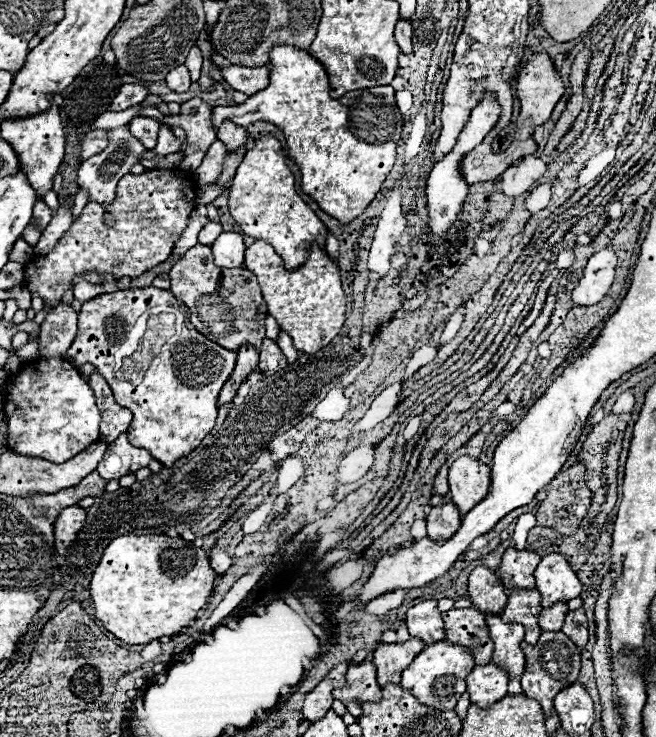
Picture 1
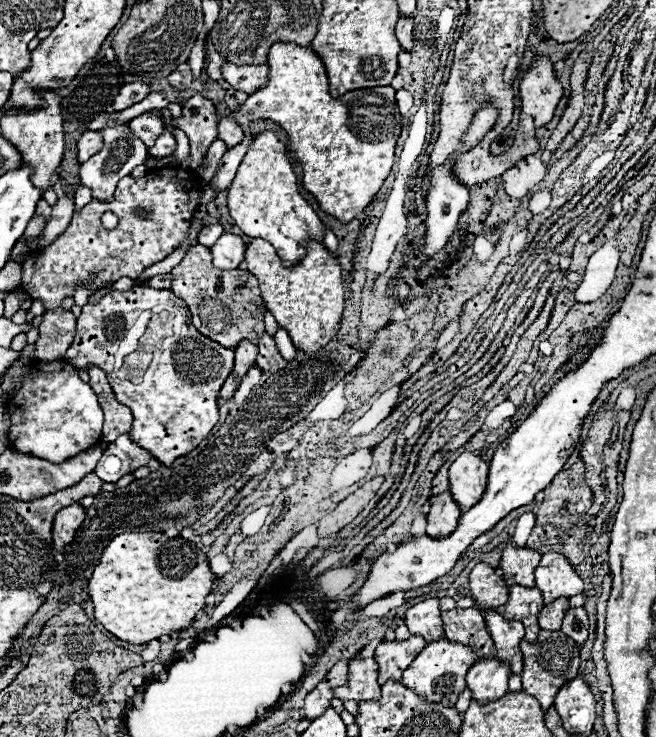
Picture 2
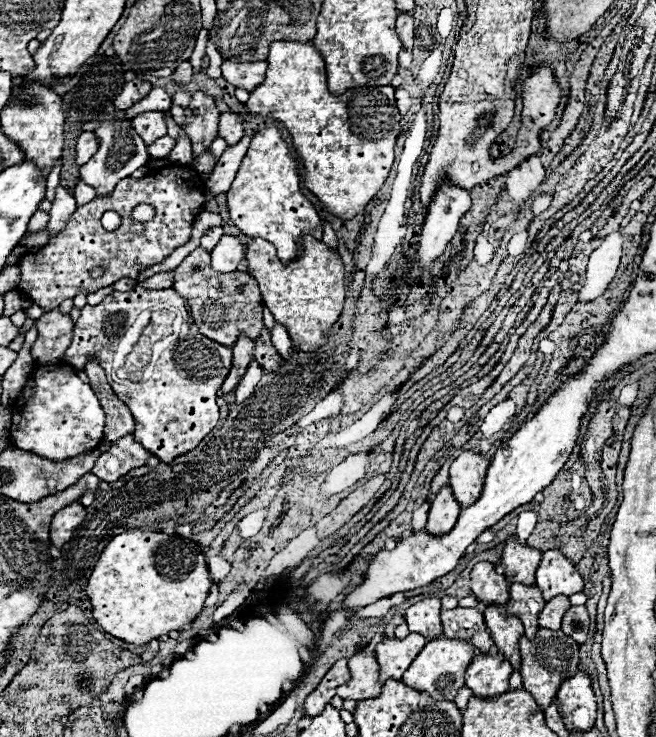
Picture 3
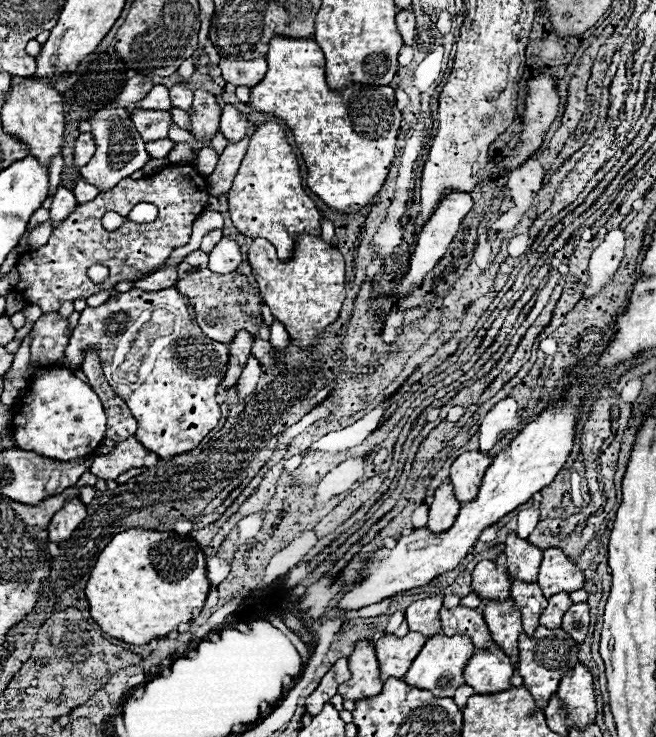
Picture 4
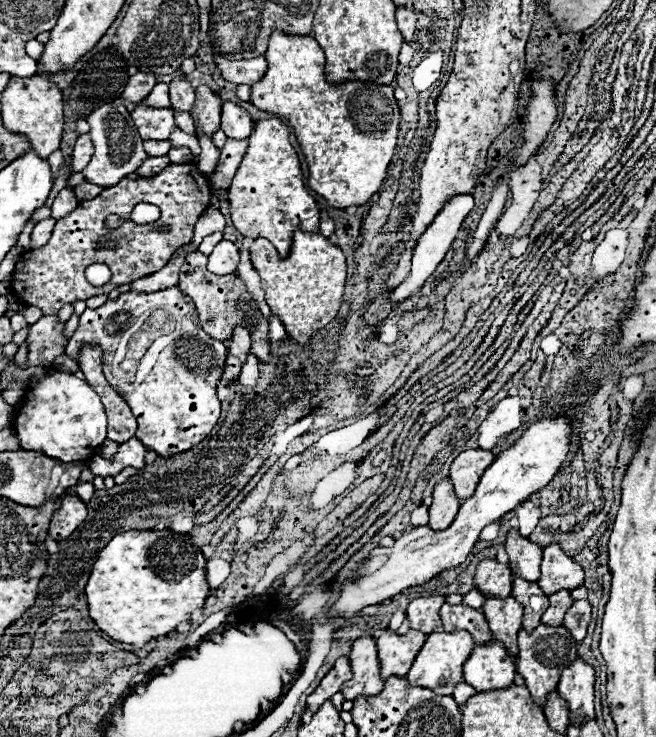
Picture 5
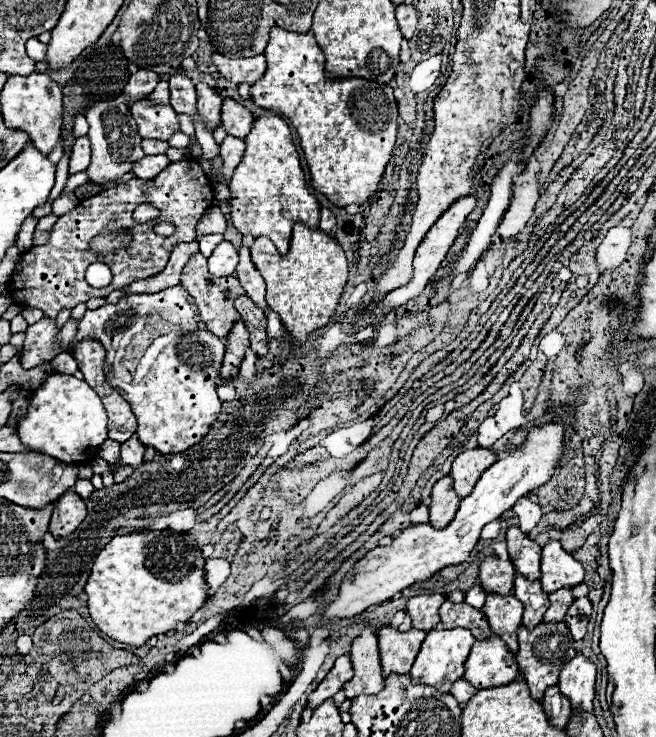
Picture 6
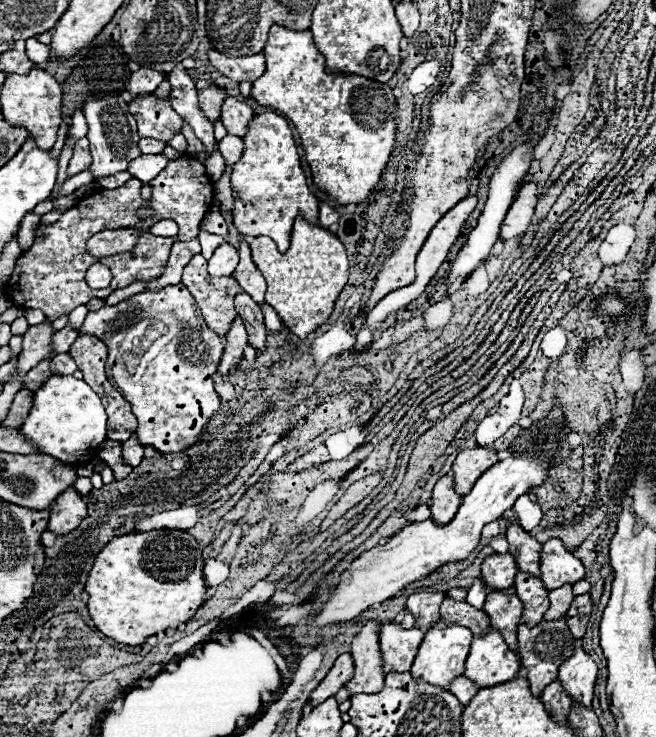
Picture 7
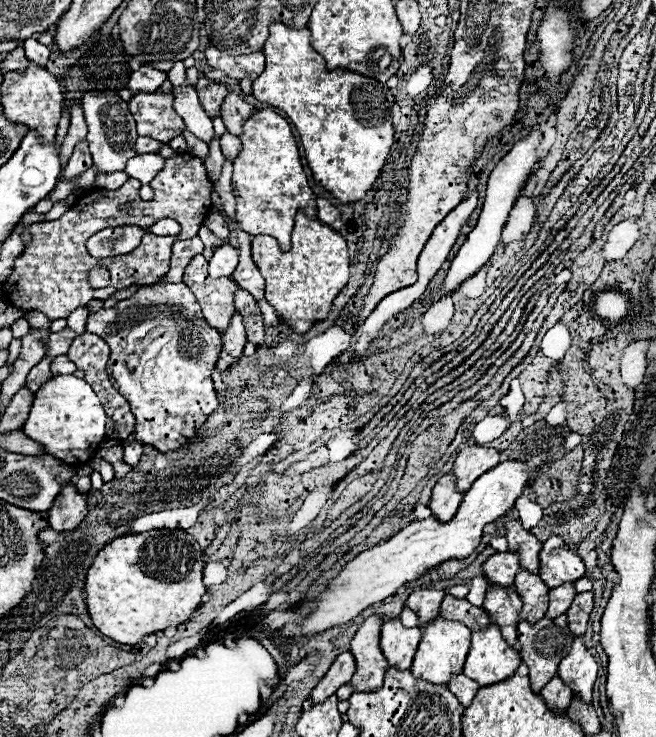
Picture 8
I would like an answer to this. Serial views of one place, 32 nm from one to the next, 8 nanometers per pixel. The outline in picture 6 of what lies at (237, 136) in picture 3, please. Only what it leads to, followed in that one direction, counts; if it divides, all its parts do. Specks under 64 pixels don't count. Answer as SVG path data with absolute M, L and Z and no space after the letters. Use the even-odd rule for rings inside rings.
M224 100L222 104L222 126L228 136L246 138L250 134L250 126L254 122L254 116L248 108L234 100Z

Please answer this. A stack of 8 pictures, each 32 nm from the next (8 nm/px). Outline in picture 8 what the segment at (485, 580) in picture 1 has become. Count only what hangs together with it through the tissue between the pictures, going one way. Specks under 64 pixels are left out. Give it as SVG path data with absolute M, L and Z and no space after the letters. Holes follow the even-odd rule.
M496 552L496 554L488 556L488 560L482 564L482 572L484 572L488 584L508 588L514 584L514 576L520 572L518 554Z

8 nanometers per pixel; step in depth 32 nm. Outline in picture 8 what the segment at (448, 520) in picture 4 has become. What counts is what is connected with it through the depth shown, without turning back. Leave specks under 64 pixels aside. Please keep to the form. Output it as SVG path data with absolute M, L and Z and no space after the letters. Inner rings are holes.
M448 472L444 474L434 490L432 490L432 498L430 498L430 510L432 514L442 520L442 522L448 522L454 518L454 512L458 510L458 504L462 504L462 496L460 492L456 492L456 482L454 482L454 474Z

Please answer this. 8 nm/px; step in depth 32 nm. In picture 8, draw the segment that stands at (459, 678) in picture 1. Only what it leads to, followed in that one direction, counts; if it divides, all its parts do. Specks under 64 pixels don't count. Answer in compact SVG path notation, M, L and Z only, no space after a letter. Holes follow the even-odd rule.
M436 618L434 622L430 622L424 628L424 634L422 634L422 640L420 640L420 646L414 656L410 672L416 678L422 678L432 684L448 684L450 676L462 674L462 666L466 662L468 648L470 648L470 634L472 634L470 628L466 628L464 624Z

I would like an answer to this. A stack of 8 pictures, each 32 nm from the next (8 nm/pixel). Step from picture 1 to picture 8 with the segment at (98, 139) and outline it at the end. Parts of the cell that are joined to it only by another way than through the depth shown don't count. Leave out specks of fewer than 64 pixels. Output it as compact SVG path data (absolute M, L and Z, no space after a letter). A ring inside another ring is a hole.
M80 140L74 148L74 154L72 154L66 170L64 170L64 180L76 178L78 174L86 172L90 166L92 166L92 156L90 156L90 150L88 150L88 142Z

